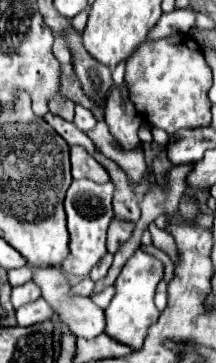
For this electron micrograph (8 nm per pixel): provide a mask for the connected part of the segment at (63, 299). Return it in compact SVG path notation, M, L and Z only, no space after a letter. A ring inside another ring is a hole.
M38 268L34 272L34 282L40 286L42 298L54 308L74 336L96 338L104 332L104 310L90 298L74 296L60 268Z

